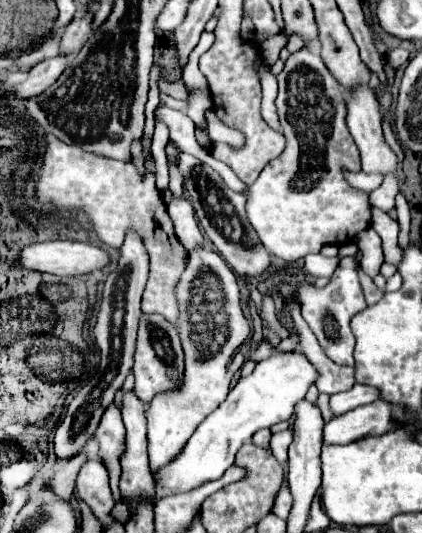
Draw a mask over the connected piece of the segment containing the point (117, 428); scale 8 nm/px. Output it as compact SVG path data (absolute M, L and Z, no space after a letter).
M116 403L106 407L106 411L100 419L100 425L96 429L96 437L100 443L100 455L108 463L112 493L118 499L120 497L120 491L118 491L118 477L120 477L118 457L120 457L120 451L124 449L124 441L122 441L124 439L124 425L122 425L120 409Z

